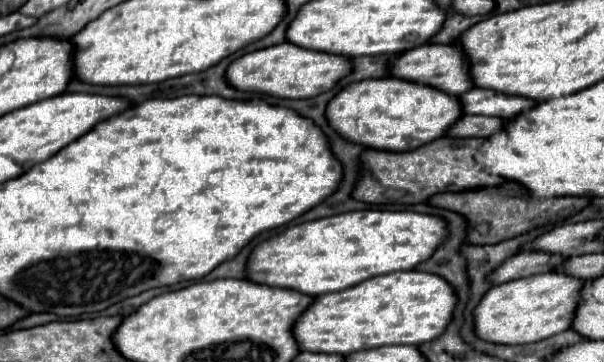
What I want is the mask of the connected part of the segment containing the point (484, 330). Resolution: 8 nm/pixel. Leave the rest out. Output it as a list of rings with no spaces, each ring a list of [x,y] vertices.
[[[545,272],[491,286],[491,290],[485,292],[481,302],[473,310],[475,334],[485,342],[507,346],[531,344],[555,336],[571,326],[583,284],[585,280],[581,278],[571,278],[559,272]]]

